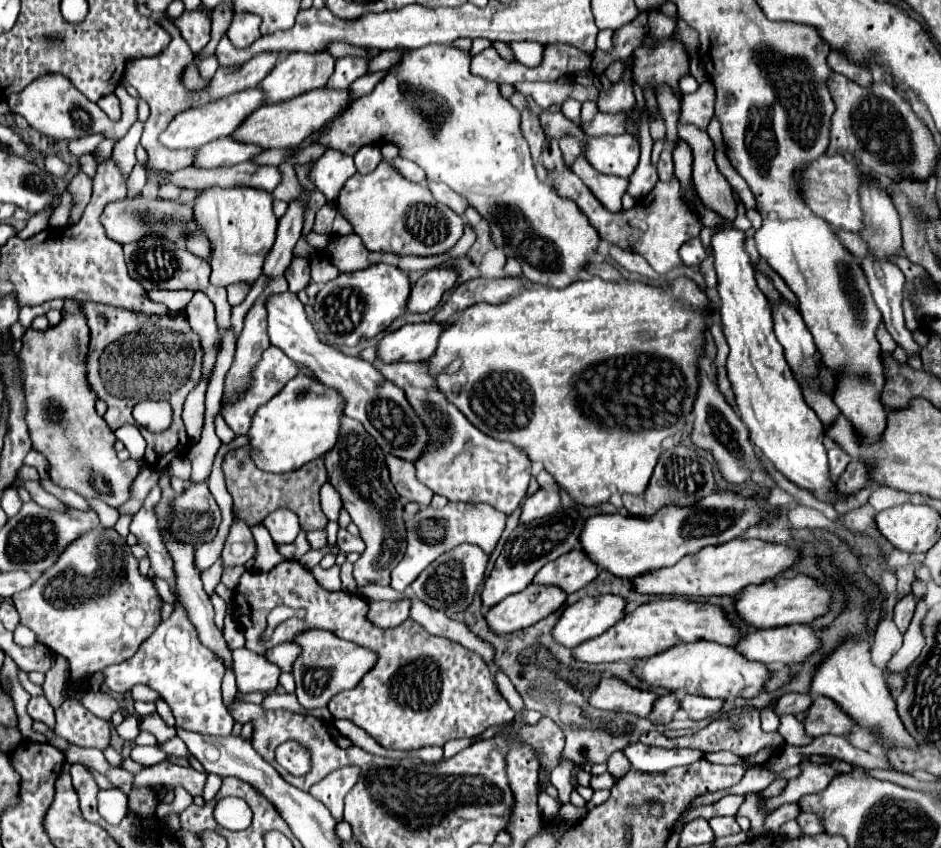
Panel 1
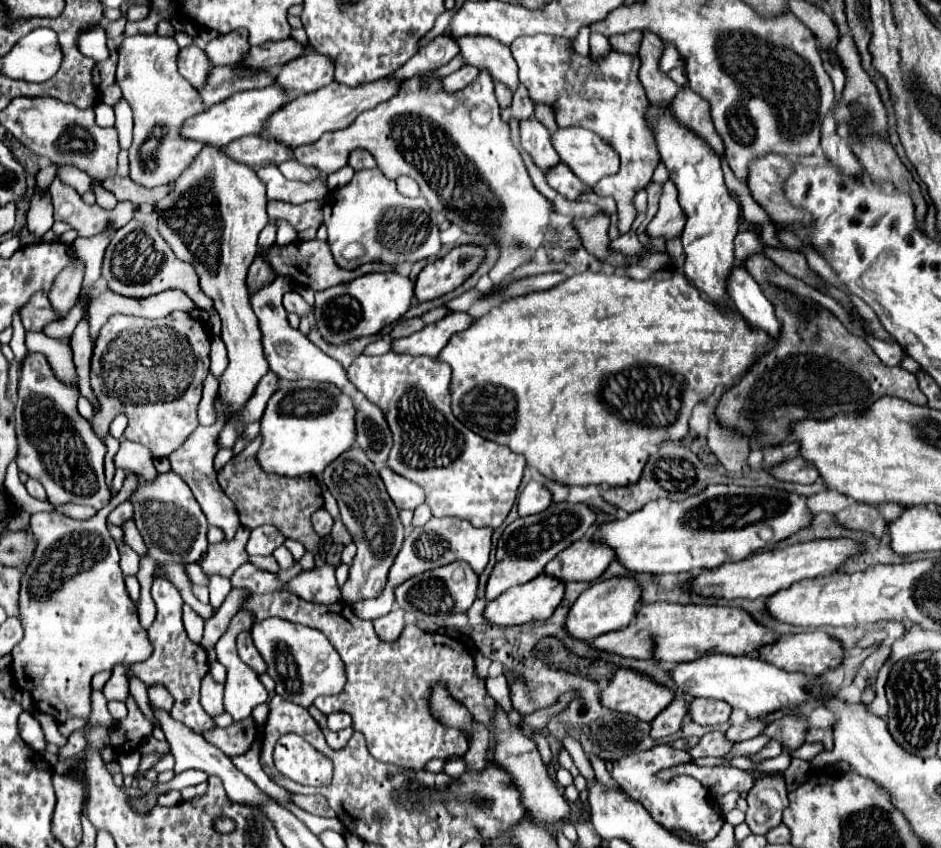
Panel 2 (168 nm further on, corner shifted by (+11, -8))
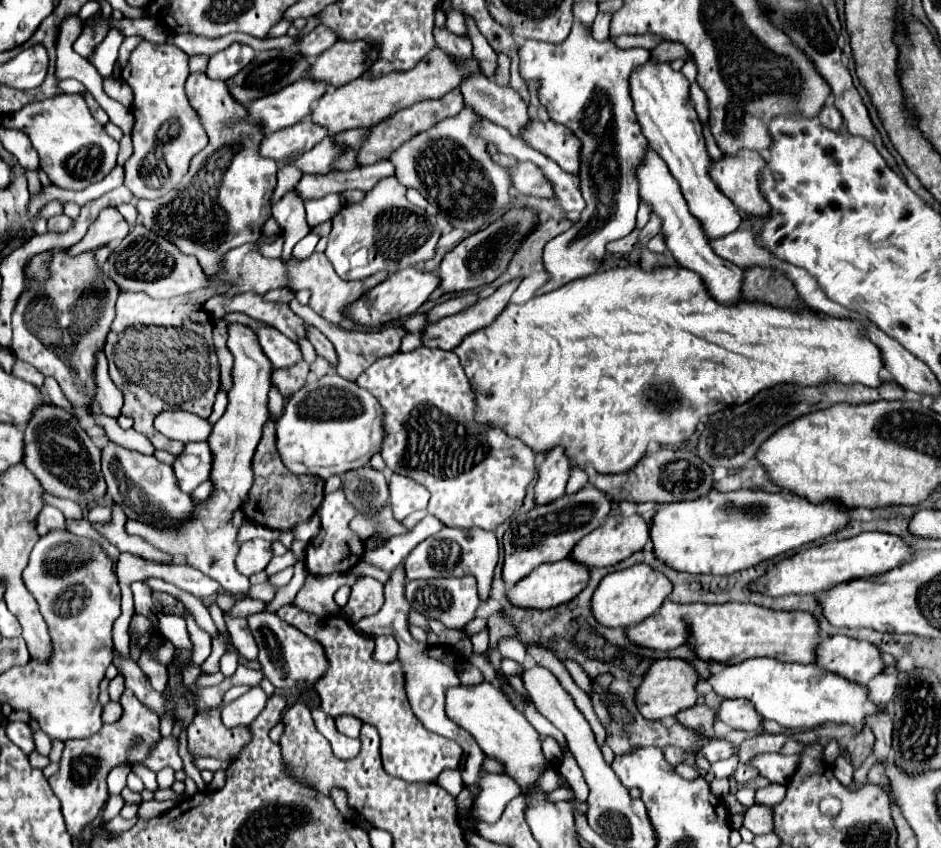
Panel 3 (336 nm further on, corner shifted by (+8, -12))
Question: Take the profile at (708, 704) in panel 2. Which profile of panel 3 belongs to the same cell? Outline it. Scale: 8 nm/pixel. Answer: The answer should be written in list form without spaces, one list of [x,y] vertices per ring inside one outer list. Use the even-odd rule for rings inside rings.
[[[724,700],[716,710],[716,718],[728,724],[734,730],[756,730],[762,724],[762,718],[756,716],[748,700]]]

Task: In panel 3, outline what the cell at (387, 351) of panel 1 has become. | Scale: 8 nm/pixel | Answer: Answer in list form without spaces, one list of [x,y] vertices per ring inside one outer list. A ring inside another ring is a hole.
[[[520,280],[502,284],[492,296],[480,300],[478,304],[470,306],[468,310],[462,310],[458,314],[446,316],[444,320],[438,320],[436,324],[430,324],[424,334],[424,346],[428,348],[440,348],[440,350],[454,350],[464,336],[488,326],[494,322],[494,318],[506,308],[512,292],[518,288]]]

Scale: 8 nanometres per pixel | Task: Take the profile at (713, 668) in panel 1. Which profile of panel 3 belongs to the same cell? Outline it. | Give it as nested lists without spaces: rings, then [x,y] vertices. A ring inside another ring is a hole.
[[[752,658],[740,664],[724,666],[720,672],[710,674],[710,684],[718,696],[736,694],[722,698],[744,698],[752,702],[764,722],[776,722],[792,730],[814,728],[824,722],[850,724],[856,730],[862,730],[864,718],[878,710],[862,686],[848,682],[838,674],[820,670],[814,664]]]

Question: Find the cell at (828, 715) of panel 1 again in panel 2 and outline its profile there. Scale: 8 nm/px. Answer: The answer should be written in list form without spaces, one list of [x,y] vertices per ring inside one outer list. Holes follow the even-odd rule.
[[[783,716],[781,720],[771,722],[763,730],[763,734],[769,736],[771,740],[777,740],[783,746],[785,754],[791,754],[795,748],[799,748],[805,742],[805,730],[807,730],[807,724],[801,718]]]

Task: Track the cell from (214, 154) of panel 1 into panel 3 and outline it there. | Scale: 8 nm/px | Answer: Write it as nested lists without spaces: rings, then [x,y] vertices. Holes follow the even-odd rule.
[[[306,118],[306,120],[302,120],[294,126],[282,128],[280,132],[274,132],[274,134],[266,136],[258,146],[258,152],[260,152],[260,156],[276,160],[276,162],[284,162],[284,160],[296,162],[298,156],[308,152],[326,134],[328,132],[324,128],[312,124]]]

